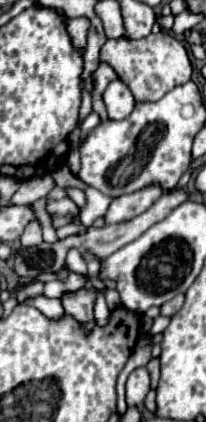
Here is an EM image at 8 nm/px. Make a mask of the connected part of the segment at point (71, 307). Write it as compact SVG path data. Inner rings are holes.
M81 289L73 295L65 295L63 297L63 307L65 307L65 313L71 315L73 319L77 319L77 323L81 325L81 329L85 333L93 331L93 325L95 325L95 317L93 317L93 303L95 303L95 297L97 297L97 291L87 291L87 289Z

